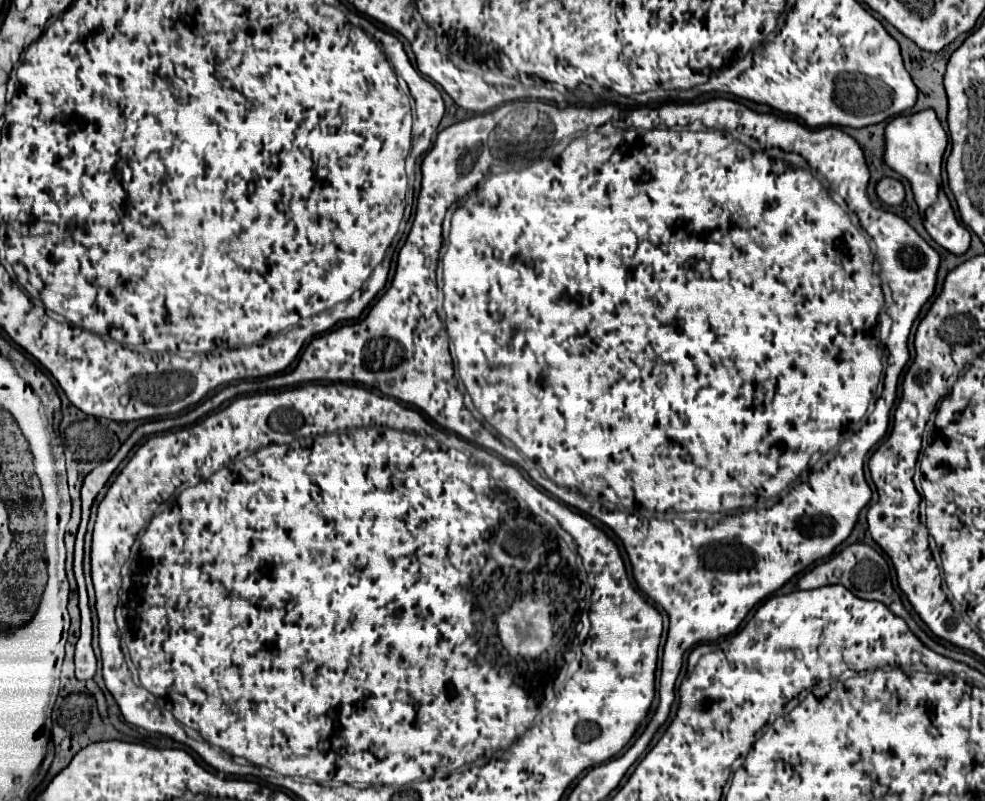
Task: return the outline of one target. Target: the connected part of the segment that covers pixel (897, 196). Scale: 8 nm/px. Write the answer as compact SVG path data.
M880 179L878 185L876 185L876 193L878 197L886 203L886 205L900 205L906 197L904 193L904 185L898 181L898 179Z

